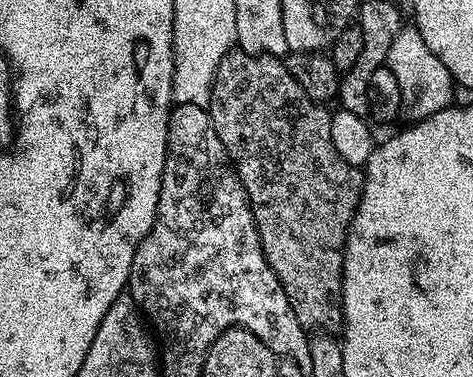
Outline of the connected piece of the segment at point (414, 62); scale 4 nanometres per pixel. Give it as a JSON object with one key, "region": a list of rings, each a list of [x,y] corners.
{"region":[[[401,30],[395,41],[391,41],[391,49],[385,61],[391,73],[395,73],[395,81],[399,81],[403,115],[404,118],[409,118],[406,120],[426,119],[454,102],[455,84],[452,73],[447,65],[443,65],[443,61],[439,61],[439,57],[435,57],[435,53],[431,53],[431,49],[427,49],[427,41],[423,41],[417,30]]]}

